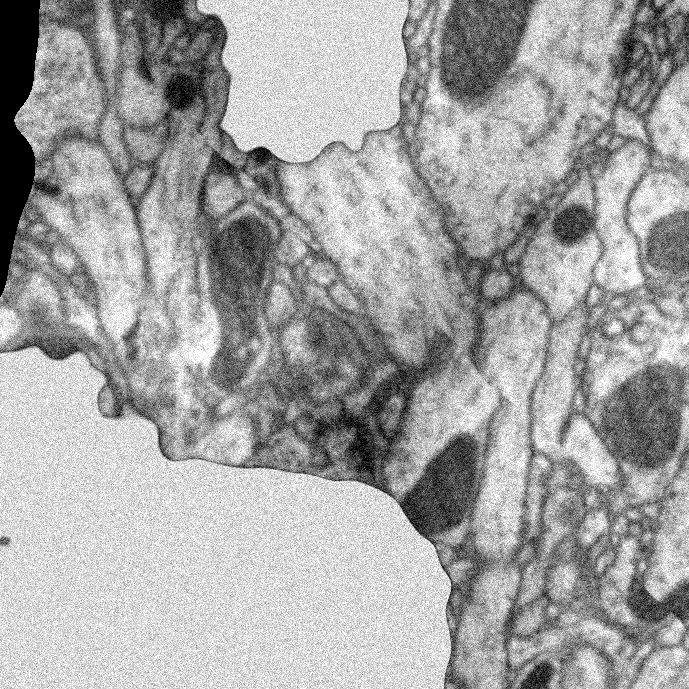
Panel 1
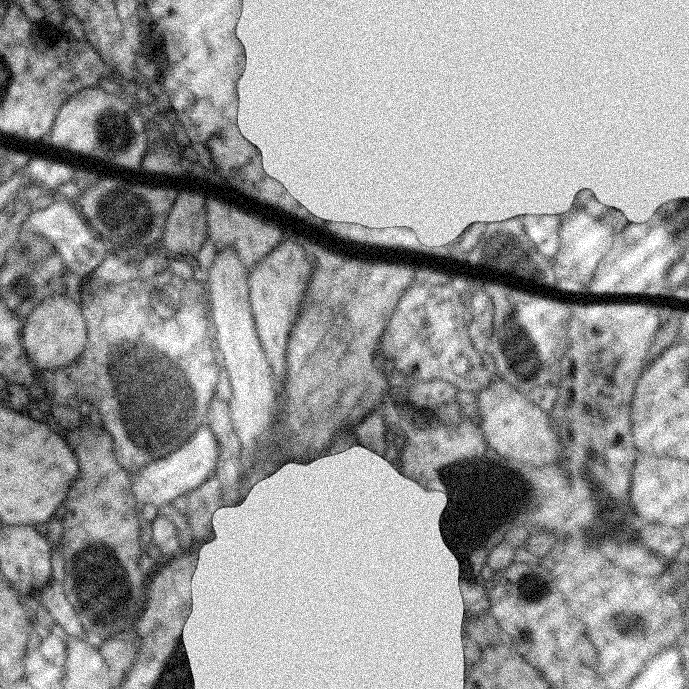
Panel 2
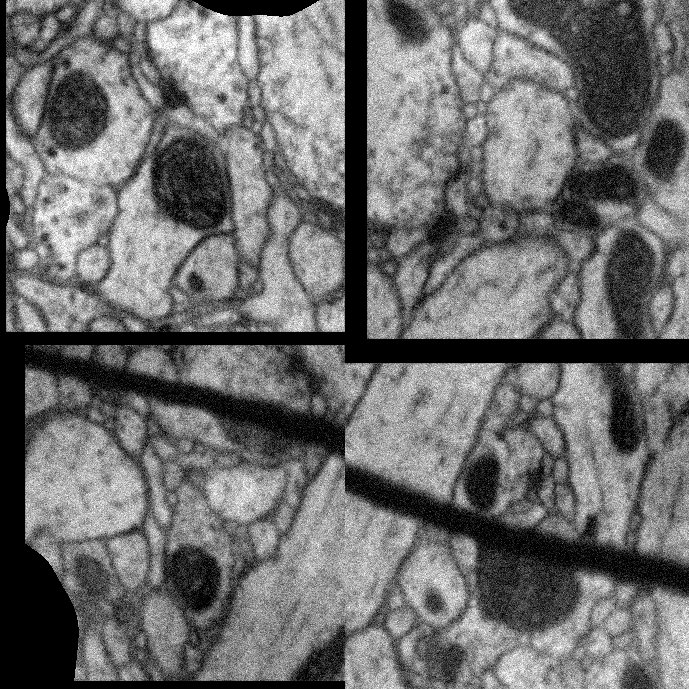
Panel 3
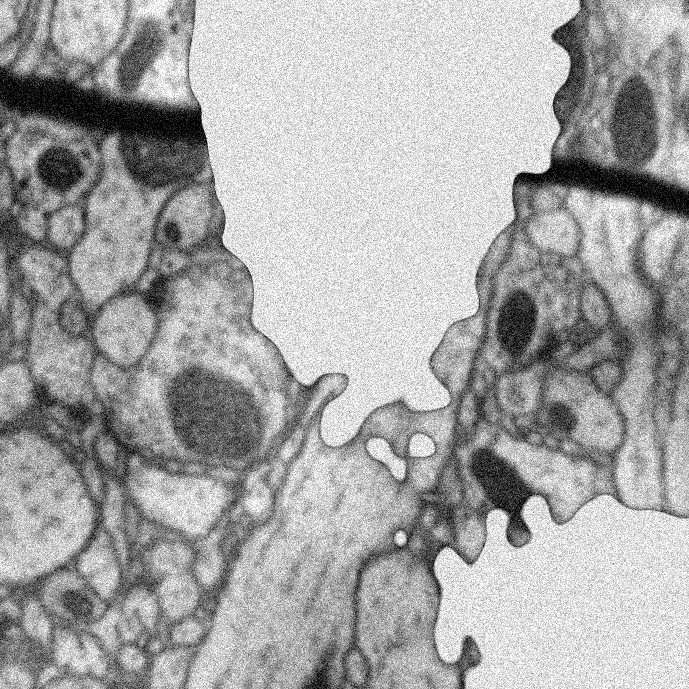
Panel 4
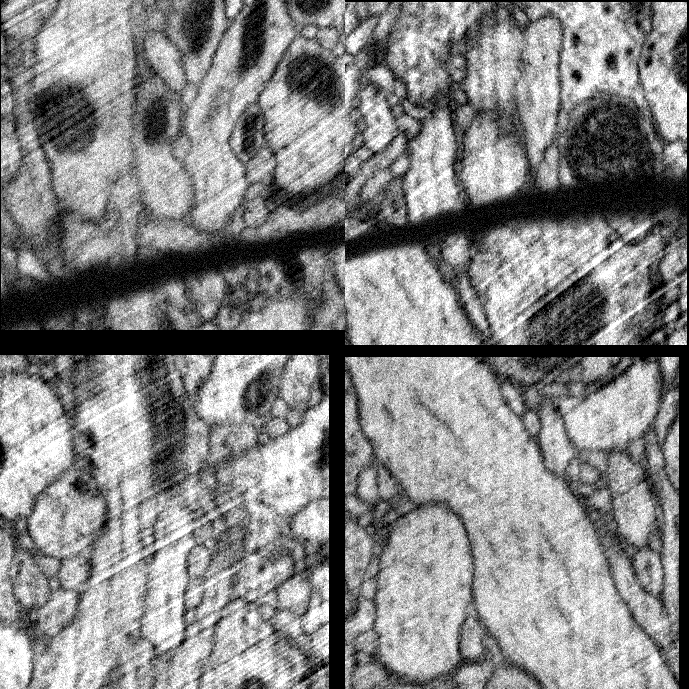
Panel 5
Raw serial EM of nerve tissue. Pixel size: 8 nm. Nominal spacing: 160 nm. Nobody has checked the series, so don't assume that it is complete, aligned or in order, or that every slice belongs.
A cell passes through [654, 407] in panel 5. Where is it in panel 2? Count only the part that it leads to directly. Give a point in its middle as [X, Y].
[161, 481]

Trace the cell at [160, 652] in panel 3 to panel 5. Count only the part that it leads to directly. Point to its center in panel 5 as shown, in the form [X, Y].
[634, 511]

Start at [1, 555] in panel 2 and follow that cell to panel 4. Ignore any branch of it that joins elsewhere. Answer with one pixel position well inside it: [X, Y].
[100, 564]

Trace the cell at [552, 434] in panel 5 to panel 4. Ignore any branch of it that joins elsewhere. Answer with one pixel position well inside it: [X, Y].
[259, 500]

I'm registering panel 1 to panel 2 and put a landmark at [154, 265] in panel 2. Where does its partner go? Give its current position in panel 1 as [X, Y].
[650, 290]

